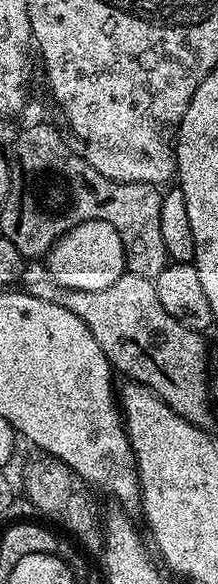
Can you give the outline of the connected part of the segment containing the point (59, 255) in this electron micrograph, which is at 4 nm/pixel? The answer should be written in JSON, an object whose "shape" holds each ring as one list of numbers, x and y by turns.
{"shape":[[86,221,69,228,56,240,46,256,46,262,47,274,56,286,80,292,106,289,125,274,127,268,118,231,106,221]]}

